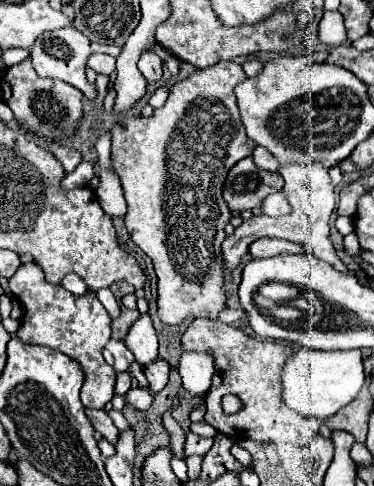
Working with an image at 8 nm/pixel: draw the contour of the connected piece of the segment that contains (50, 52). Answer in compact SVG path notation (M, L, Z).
M64 27L64 29L56 29L56 31L48 31L44 35L40 35L36 39L36 43L32 45L30 49L30 59L32 59L32 67L34 71L40 75L40 77L54 77L54 79L62 79L64 83L70 83L74 85L76 89L80 89L86 99L90 103L96 101L98 97L98 91L96 91L96 85L88 83L86 81L86 75L84 75L84 69L86 69L86 59L90 53L106 53L106 55L112 55L112 57L118 57L122 53L120 47L116 45L100 45L100 43L94 43L90 41L88 37L84 37L78 29L74 27Z

